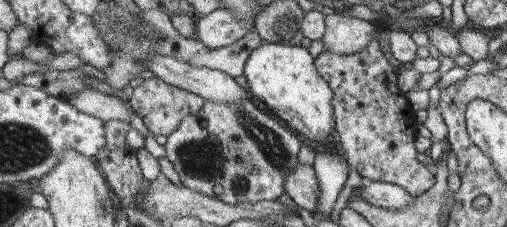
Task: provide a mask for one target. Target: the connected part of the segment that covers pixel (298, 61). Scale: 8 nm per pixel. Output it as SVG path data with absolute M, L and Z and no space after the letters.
M265 42L248 59L244 75L253 99L270 114L277 115L277 119L281 119L290 131L297 131L307 144L317 150L336 139L336 117L332 105L335 93L328 81L317 72L315 57L310 55L309 50L302 46Z

